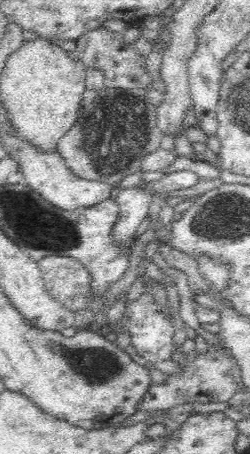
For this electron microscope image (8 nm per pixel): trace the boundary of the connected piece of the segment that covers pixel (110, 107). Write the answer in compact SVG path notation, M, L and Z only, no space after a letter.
M104 87L98 90L93 103L81 107L76 123L60 139L57 151L74 176L100 181L116 189L126 177L141 172L146 155L160 148L163 135L156 126L156 115L156 107L147 98L146 89Z

